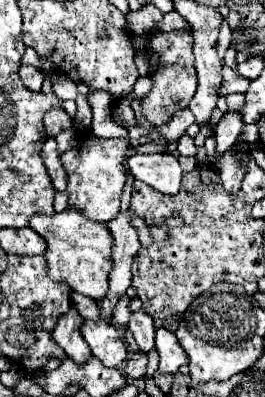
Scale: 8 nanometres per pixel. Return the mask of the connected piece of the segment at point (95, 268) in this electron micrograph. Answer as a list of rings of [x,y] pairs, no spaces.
[[[66,208],[54,214],[34,214],[30,218],[30,228],[38,232],[46,244],[46,260],[48,274],[56,282],[66,282],[74,292],[100,300],[108,292],[108,274],[114,268],[112,260],[112,244],[114,238],[106,224],[94,222],[84,216],[78,208]]]

